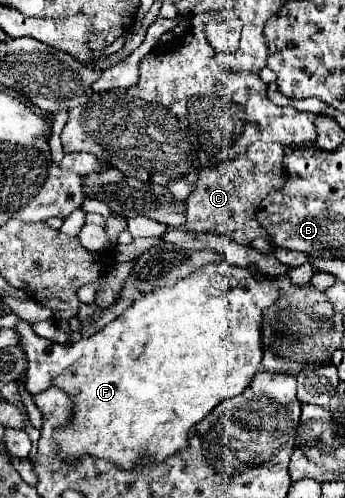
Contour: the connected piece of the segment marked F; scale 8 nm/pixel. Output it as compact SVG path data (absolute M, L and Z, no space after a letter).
M210 263L210 265L204 265L202 269L196 269L192 275L180 279L174 287L162 287L162 289L152 291L150 295L144 295L142 299L138 299L138 303L128 307L128 311L124 311L118 319L108 323L102 331L94 333L88 339L80 339L78 343L72 343L72 345L58 345L58 343L52 343L48 339L42 339L32 331L30 323L20 321L16 325L16 331L22 335L22 349L28 355L26 389L34 395L38 391L44 391L44 389L56 385L56 387L64 389L68 395L72 395L72 401L74 401L74 421L72 421L72 425L66 427L66 429L56 431L56 441L60 445L60 457L66 463L74 463L82 455L96 455L96 457L102 457L106 461L116 463L122 469L130 469L132 465L136 465L138 461L144 459L144 453L152 455L158 461L162 461L162 459L170 457L172 453L186 449L188 447L188 431L190 431L192 425L202 421L214 409L214 405L218 405L220 401L236 397L236 395L244 393L246 387L250 387L256 371L260 369L260 361L264 357L260 319L262 319L264 309L268 309L278 299L280 299L278 289L272 289L270 293L252 293L252 279L250 277L248 277L248 281L226 279L226 263Z

